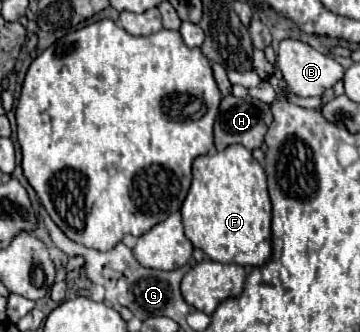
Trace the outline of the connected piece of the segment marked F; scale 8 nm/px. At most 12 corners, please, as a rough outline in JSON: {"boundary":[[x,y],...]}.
{"boundary":[[244,146],[198,156],[180,208],[210,260],[264,266],[272,204]]}

